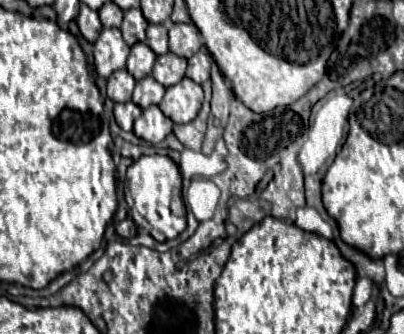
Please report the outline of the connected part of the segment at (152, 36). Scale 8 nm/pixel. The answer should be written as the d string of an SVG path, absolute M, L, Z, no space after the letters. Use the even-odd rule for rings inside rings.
M150 24L146 30L146 44L156 54L166 54L168 52L168 28L166 28L166 24Z

